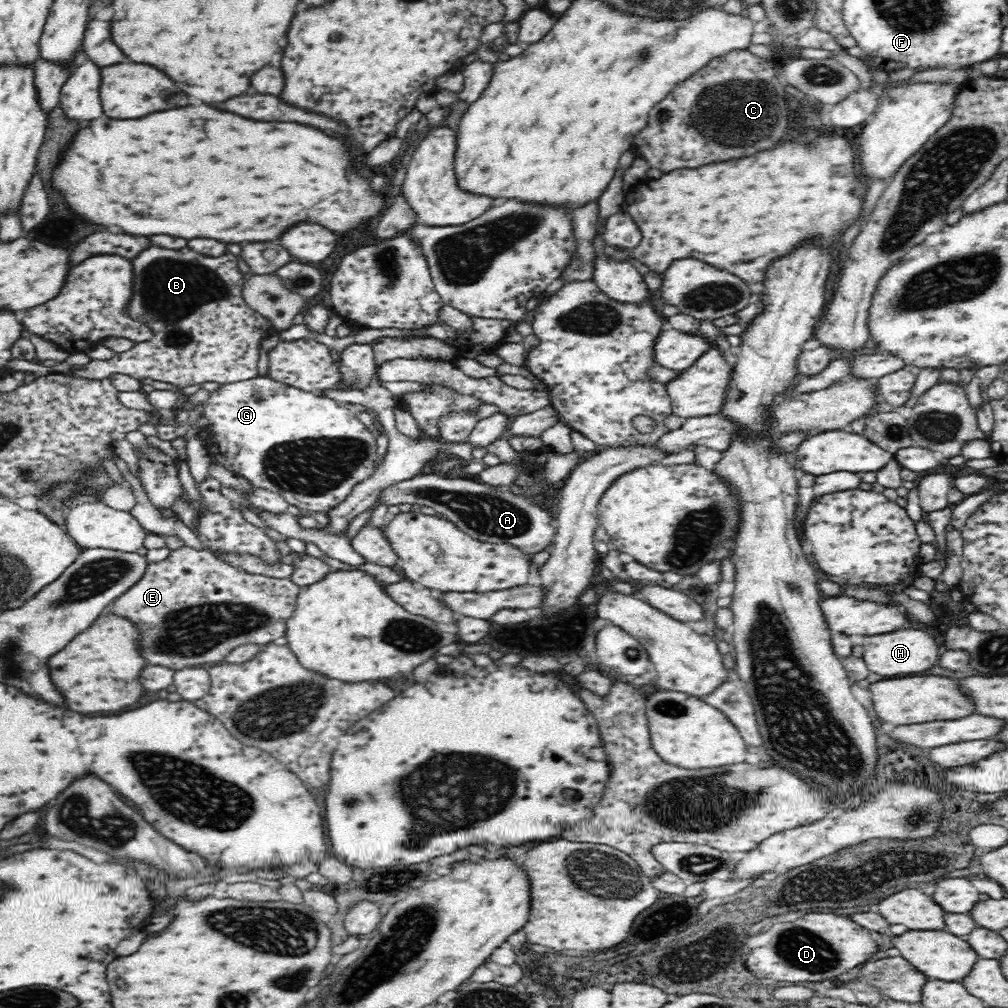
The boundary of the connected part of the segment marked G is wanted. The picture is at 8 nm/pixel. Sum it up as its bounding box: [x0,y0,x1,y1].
[203,375,376,513]

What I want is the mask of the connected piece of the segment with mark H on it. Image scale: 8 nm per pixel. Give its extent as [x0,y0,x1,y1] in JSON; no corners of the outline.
[862,630,938,676]

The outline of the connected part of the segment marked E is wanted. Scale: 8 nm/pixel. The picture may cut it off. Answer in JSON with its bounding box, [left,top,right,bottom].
[106,545,300,671]

